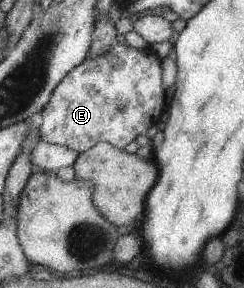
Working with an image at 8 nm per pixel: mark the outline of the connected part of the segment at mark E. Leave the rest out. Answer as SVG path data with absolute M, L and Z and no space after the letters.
M115 43L109 51L91 60L82 60L72 72L61 81L44 110L39 114L40 139L78 153L86 151L101 142L118 149L144 133L148 127L160 119L164 111L164 89L160 81L160 59L149 48L133 49L125 44Z

